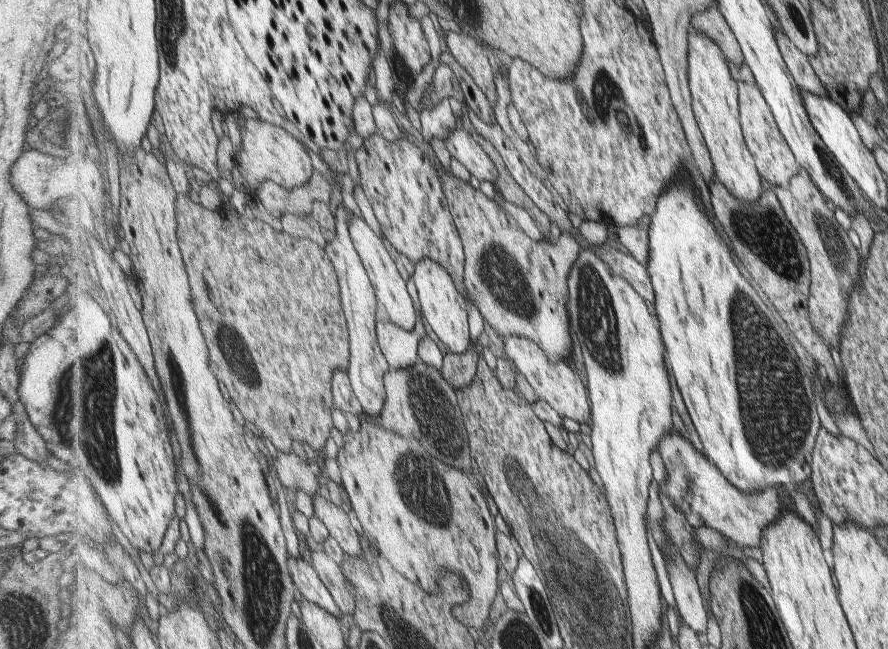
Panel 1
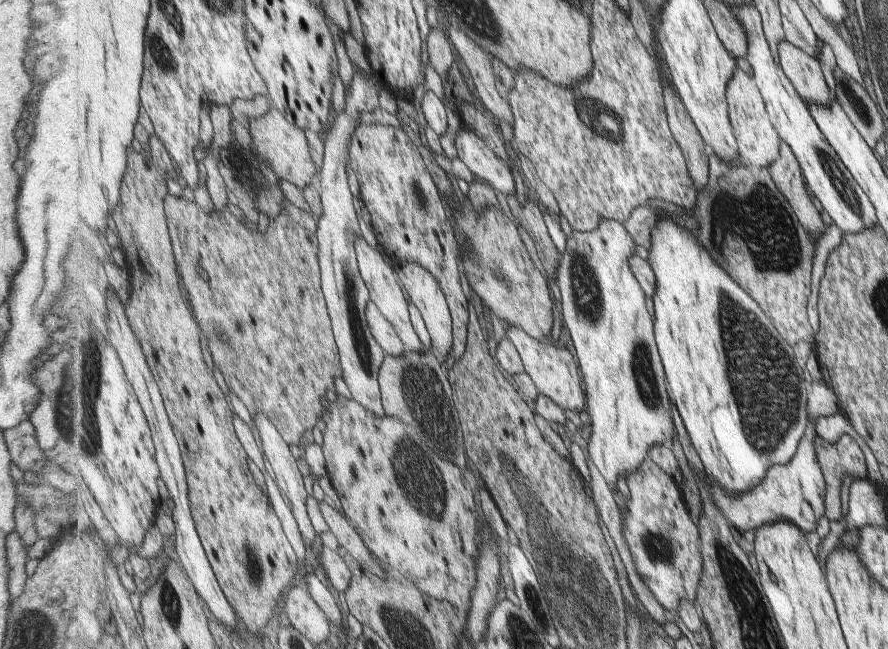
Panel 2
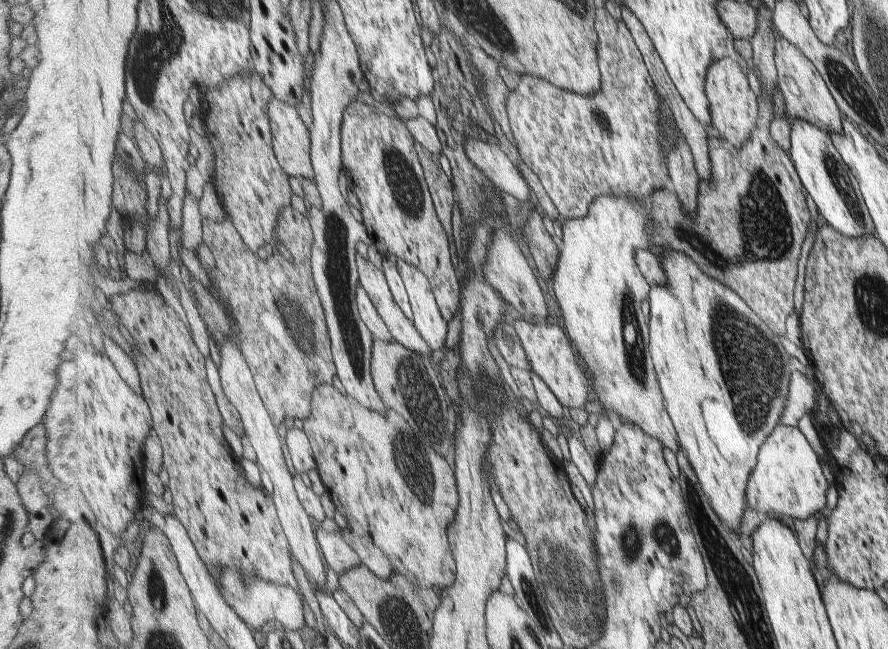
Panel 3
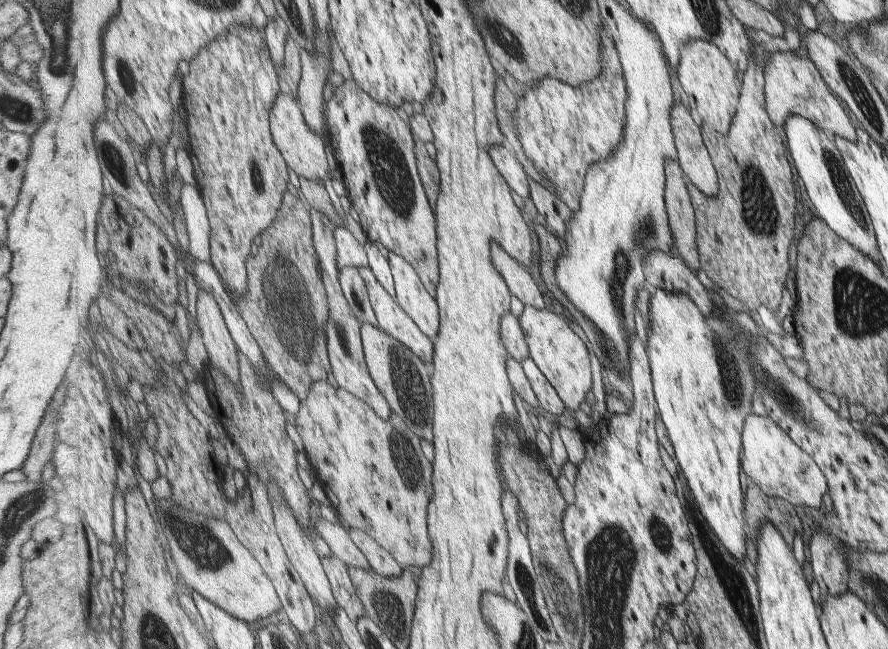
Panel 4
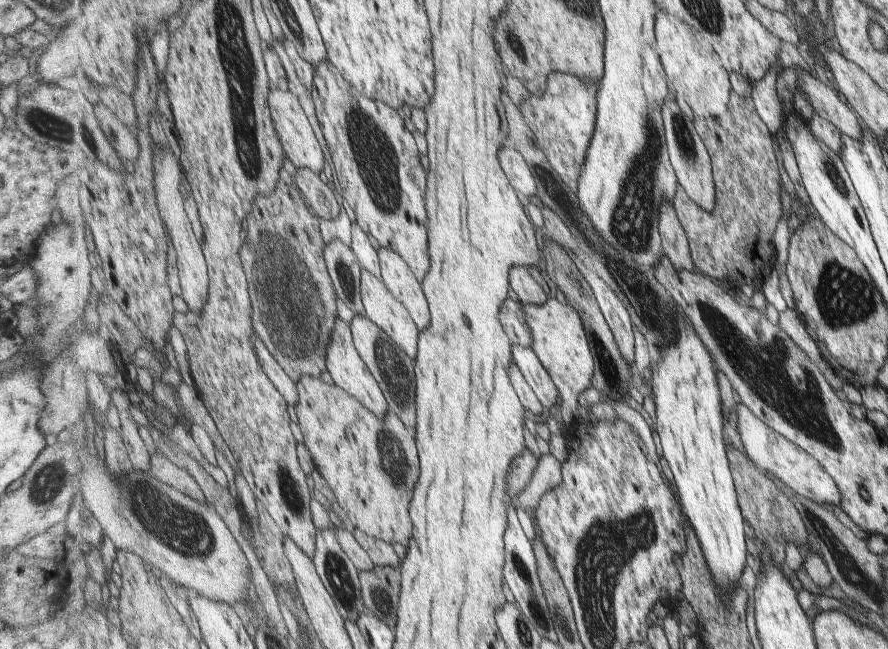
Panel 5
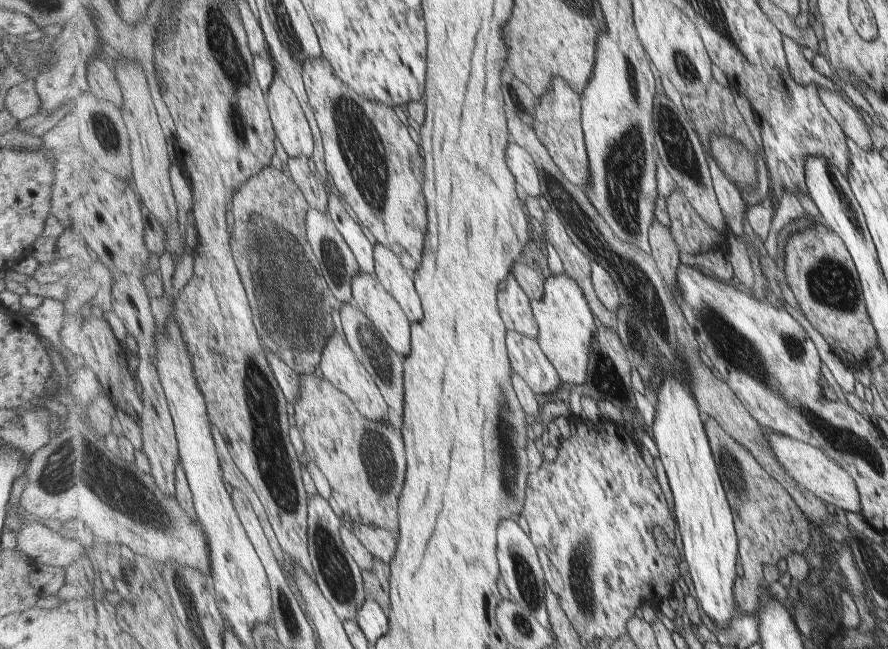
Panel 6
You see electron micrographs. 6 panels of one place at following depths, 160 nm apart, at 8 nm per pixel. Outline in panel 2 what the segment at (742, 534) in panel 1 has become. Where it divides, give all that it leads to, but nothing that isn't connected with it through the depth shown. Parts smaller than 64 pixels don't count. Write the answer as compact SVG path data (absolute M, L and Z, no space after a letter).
M808 418L803 436L799 438L798 450L786 465L773 465L764 480L751 491L736 495L728 493L722 486L709 478L712 495L720 511L728 518L731 526L741 534L747 529L774 523L776 520L792 520L803 532L813 532L817 521L824 515L824 478L816 461L813 439L816 436L815 420Z

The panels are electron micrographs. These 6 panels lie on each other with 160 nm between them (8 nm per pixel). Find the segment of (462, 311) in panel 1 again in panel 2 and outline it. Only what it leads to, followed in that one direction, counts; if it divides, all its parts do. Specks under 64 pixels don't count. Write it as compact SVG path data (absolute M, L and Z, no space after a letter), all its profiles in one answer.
M403 262L403 268L405 288L409 293L410 302L421 311L421 316L429 329L429 336L432 336L432 348L428 351L442 362L447 358L447 354L451 354L454 347L454 320L447 297L438 278L421 262Z

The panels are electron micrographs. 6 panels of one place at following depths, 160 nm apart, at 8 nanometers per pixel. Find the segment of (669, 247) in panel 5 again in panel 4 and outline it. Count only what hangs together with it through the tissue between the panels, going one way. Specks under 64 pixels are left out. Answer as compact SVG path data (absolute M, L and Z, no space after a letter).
M679 158L669 159L666 166L666 204L672 228L674 246L685 264L696 272L701 269L698 246L698 226L692 196L688 189L687 176Z

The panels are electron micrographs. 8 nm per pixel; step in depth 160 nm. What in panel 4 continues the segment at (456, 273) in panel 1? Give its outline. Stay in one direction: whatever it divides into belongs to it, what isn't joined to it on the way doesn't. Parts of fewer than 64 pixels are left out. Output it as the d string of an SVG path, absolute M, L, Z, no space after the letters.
M344 80L343 85L336 88L335 94L327 101L326 117L333 154L348 191L348 199L368 237L372 242L380 243L389 253L404 256L419 272L431 296L437 298L437 222L419 178L415 158L417 142L411 128L395 108L377 102L355 80Z

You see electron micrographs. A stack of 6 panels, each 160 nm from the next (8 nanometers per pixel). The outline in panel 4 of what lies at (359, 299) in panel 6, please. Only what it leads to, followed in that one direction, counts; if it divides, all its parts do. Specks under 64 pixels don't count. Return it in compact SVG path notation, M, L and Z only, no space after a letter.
M370 266L361 267L360 273L365 279L379 327L409 346L423 362L433 362L435 344L429 340L429 336L425 336L407 311L395 302L395 297L387 292Z

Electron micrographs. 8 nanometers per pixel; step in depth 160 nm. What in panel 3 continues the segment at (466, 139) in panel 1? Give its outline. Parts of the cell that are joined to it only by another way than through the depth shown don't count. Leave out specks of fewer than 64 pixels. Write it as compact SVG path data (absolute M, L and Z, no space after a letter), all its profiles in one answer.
M469 137L464 143L467 156L495 187L521 202L531 200L532 188L525 182L525 178L519 172L519 168L511 162L511 158L501 150L498 142L495 144L491 140Z

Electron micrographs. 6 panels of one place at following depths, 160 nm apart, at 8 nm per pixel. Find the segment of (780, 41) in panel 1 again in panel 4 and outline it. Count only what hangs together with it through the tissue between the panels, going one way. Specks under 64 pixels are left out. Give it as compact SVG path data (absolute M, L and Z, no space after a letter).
M795 51L771 53L764 64L764 112L775 128L779 128L789 115L806 118L829 135L851 141L856 137L853 126L841 108L838 98L828 89L813 63Z

